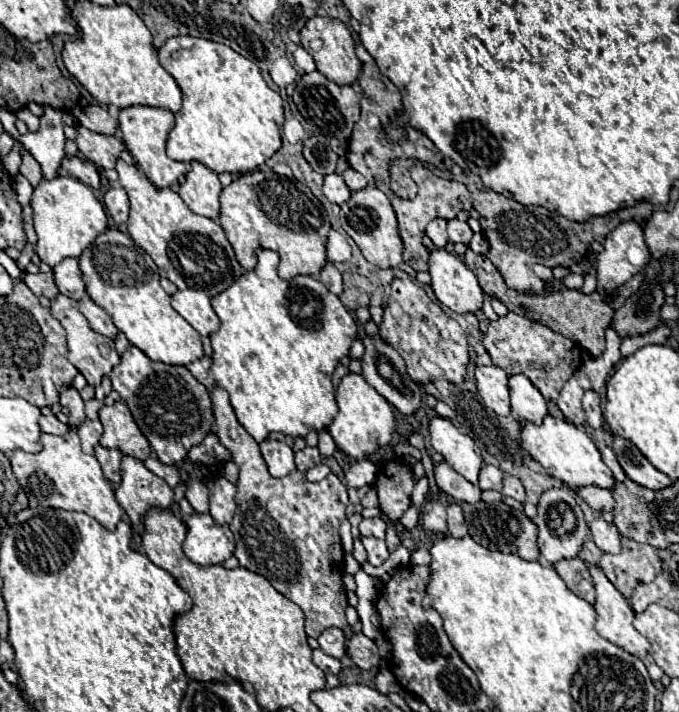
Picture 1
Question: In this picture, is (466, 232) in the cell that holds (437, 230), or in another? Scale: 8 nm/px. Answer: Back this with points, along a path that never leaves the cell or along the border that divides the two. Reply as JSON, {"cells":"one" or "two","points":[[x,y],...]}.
{"cells":"two","points":[[448,221],[447,232],[450,244]]}

